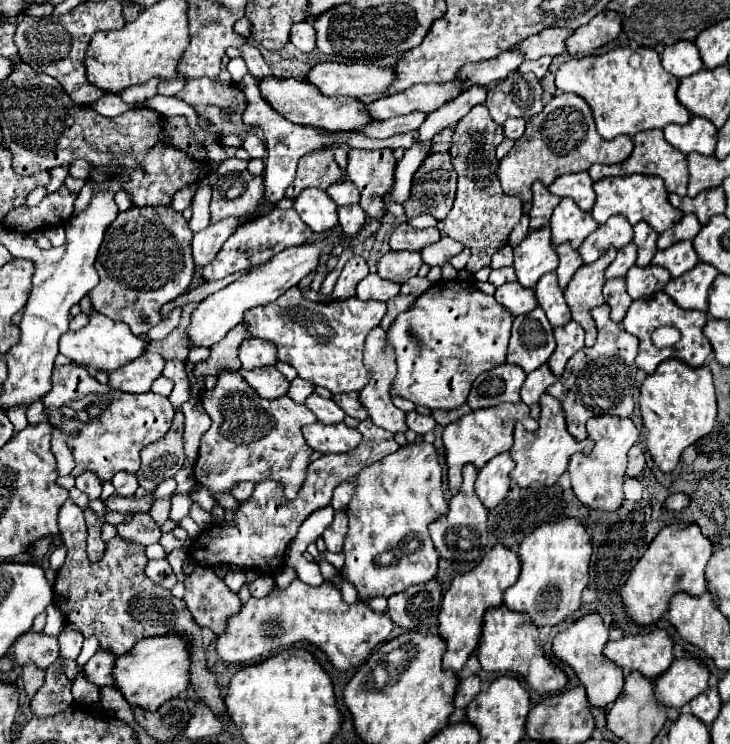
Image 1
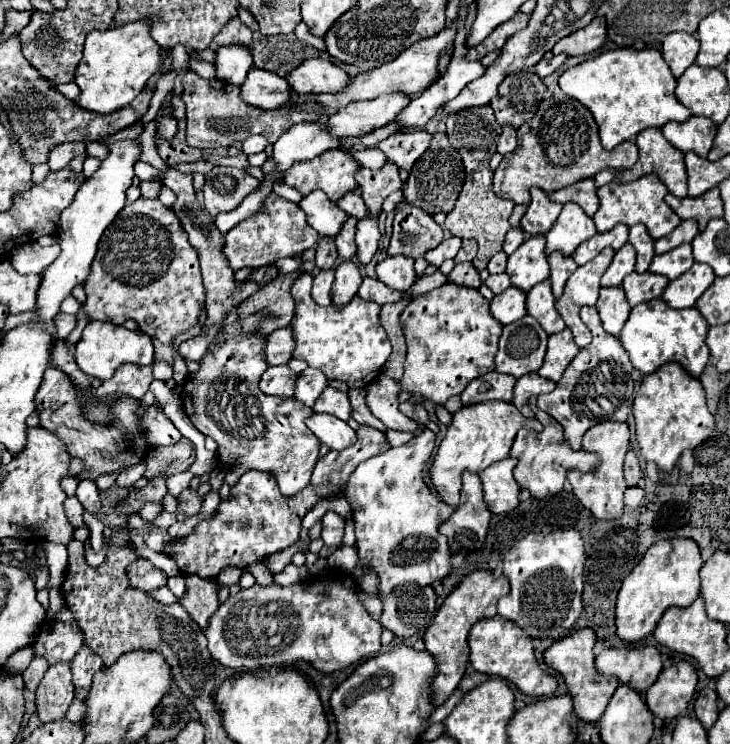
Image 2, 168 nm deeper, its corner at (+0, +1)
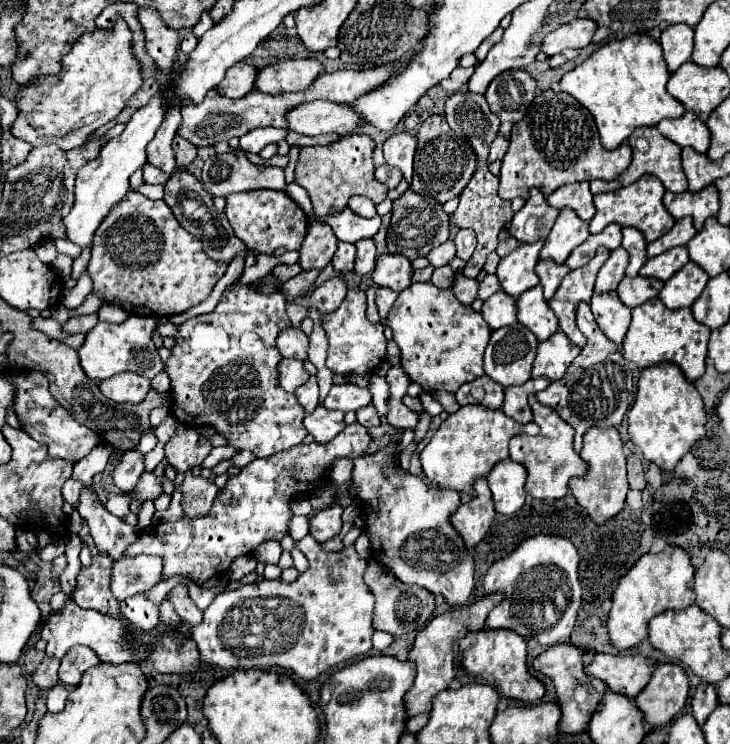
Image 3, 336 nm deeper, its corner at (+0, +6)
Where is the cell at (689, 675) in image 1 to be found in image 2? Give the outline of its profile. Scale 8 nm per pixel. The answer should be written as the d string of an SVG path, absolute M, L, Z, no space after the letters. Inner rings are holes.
M686 659L666 667L658 681L646 689L646 705L660 719L674 719L692 701L698 685L698 673Z

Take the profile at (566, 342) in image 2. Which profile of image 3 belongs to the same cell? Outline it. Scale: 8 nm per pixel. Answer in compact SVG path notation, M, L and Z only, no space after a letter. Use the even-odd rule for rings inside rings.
M556 332L546 342L538 346L536 360L532 364L532 378L546 376L548 380L560 380L572 360L580 354L580 348L574 346L566 334Z

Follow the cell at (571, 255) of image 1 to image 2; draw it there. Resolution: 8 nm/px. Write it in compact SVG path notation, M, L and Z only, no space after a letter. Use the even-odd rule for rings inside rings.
M554 251L550 257L550 281L552 281L552 293L554 297L558 299L562 295L562 289L564 289L564 283L568 281L568 277L576 271L576 261L572 257L566 257L562 255L560 251Z

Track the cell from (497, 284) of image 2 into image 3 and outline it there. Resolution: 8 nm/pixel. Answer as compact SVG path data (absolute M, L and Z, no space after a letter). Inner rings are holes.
M492 274L492 276L484 276L484 280L480 282L478 286L478 298L480 300L486 300L490 298L494 292L500 290L500 284L498 284L498 278Z

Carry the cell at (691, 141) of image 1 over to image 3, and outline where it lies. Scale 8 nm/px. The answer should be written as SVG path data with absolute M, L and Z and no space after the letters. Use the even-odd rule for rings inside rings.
M684 112L684 116L672 120L672 118L666 118L662 120L658 126L660 134L668 140L672 140L674 144L678 146L690 146L694 148L696 152L704 154L708 150L708 144L710 144L710 134L708 134L708 128L702 120L698 120L698 116L694 112Z

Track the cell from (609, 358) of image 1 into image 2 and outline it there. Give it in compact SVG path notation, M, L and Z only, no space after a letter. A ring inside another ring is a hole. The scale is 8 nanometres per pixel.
M584 307L580 311L582 321L592 331L592 343L572 359L566 367L562 379L556 383L556 389L546 395L538 395L538 407L558 419L564 427L566 441L572 449L582 447L582 435L602 421L626 421L632 409L634 381L632 381L632 363L620 339L606 333L596 307Z

